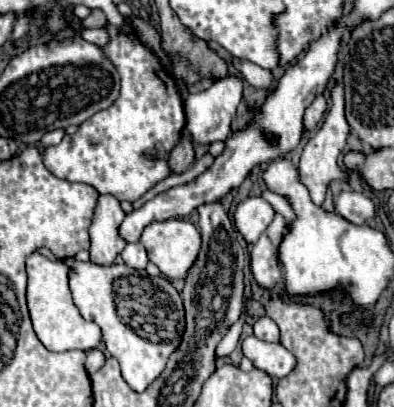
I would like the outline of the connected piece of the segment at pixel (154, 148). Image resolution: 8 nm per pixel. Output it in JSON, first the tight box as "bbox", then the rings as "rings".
{"bbox":[44,24,186,202],"rings":[[[106,24],[106,28],[110,32],[110,42],[104,52],[120,72],[120,96],[110,108],[82,122],[78,132],[66,134],[58,146],[48,146],[44,150],[44,164],[56,178],[84,182],[94,186],[100,194],[112,194],[120,202],[134,202],[154,184],[172,176],[168,158],[180,140],[186,118],[174,78],[136,38],[134,28],[128,24],[130,34],[122,34],[110,24]]]}

